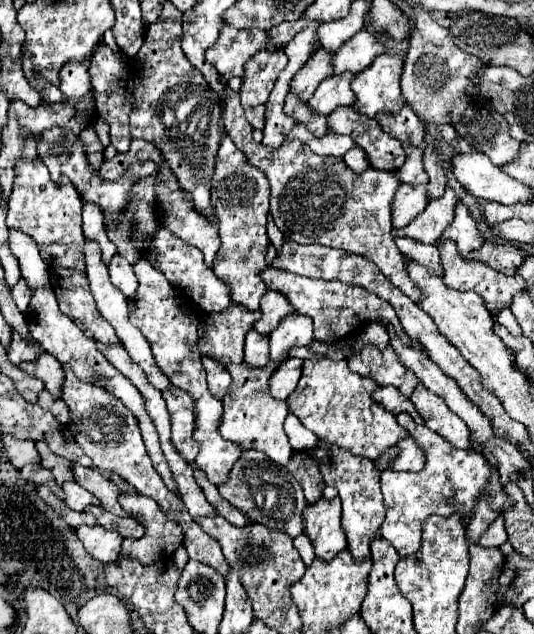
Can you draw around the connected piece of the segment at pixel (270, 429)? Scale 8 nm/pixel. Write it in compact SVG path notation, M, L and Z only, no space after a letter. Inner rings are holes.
M240 363L240 365L228 365L226 367L228 373L232 375L232 385L228 389L228 397L222 399L224 423L220 427L220 435L232 443L242 445L244 449L262 451L272 461L286 465L290 461L290 455L292 455L292 447L290 447L288 437L282 429L284 419L288 415L288 405L286 405L286 401L274 399L270 395L270 389L268 389L268 379L274 373L276 365L278 363L270 363L266 367L256 369L256 367ZM264 421L266 421L266 425L260 425Z

